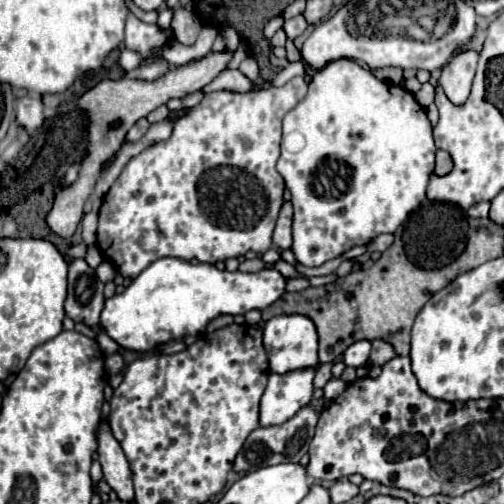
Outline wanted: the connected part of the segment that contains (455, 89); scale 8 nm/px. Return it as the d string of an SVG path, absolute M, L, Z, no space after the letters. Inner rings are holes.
M463 51L463 53L455 55L443 67L439 85L443 87L445 95L449 97L449 101L453 105L463 105L467 101L469 91L471 91L471 83L475 77L475 69L477 69L477 59L479 59L479 53Z

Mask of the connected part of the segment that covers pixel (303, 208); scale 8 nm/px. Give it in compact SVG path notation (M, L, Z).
M337 59L325 65L323 69L315 71L311 83L309 83L309 93L307 97L293 107L285 119L283 119L283 141L281 141L281 159L277 163L277 171L283 175L287 189L291 191L291 203L293 203L293 253L297 261L305 267L319 267L329 259L335 259L349 251L355 245L367 245L371 243L377 235L381 233L395 233L395 229L409 217L413 209L417 209L425 201L425 189L429 185L429 177L435 171L435 143L431 135L431 121L425 115L425 109L417 103L413 93L407 89L393 85L393 83L383 83L379 81L369 69L363 69L351 59Z

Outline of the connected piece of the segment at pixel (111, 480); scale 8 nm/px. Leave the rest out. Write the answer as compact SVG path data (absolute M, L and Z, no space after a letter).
M101 421L99 425L99 463L103 467L105 481L109 487L117 493L121 501L133 501L133 481L131 481L131 469L123 455L121 445L115 441L115 437L109 431L107 421Z

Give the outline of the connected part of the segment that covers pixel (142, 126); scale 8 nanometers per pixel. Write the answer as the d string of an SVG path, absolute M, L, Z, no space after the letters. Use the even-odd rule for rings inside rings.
M139 119L127 133L127 141L139 141L149 129L149 121L147 119Z

